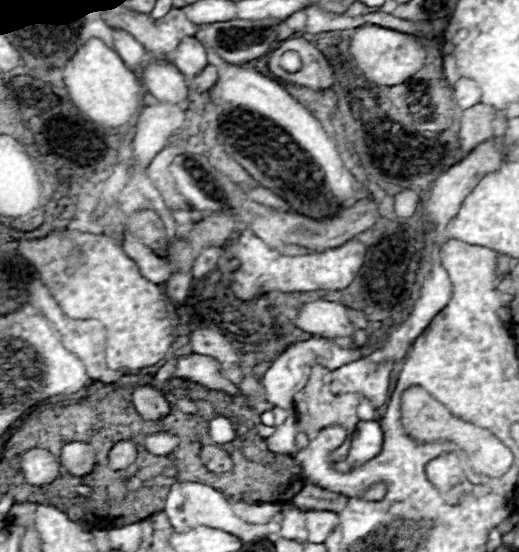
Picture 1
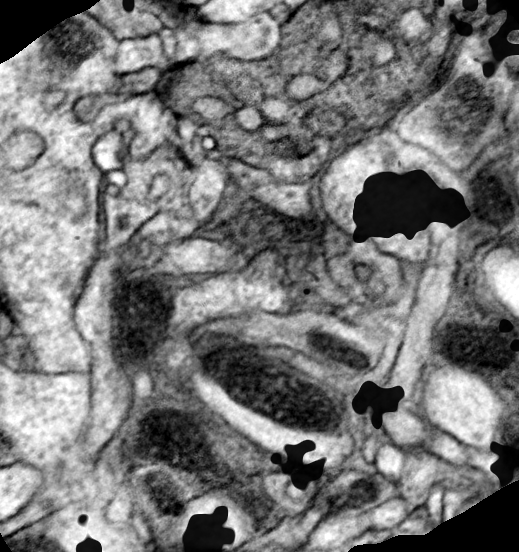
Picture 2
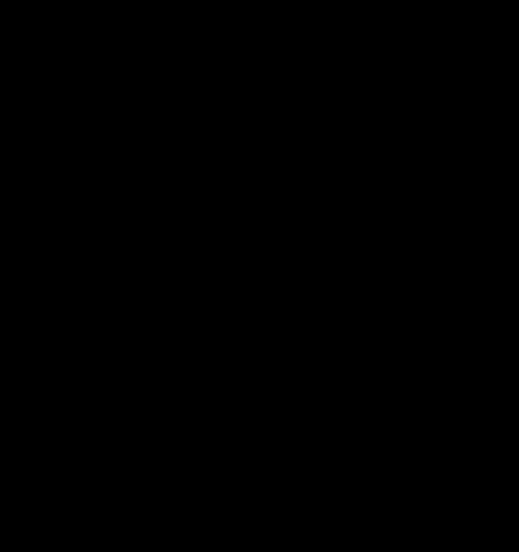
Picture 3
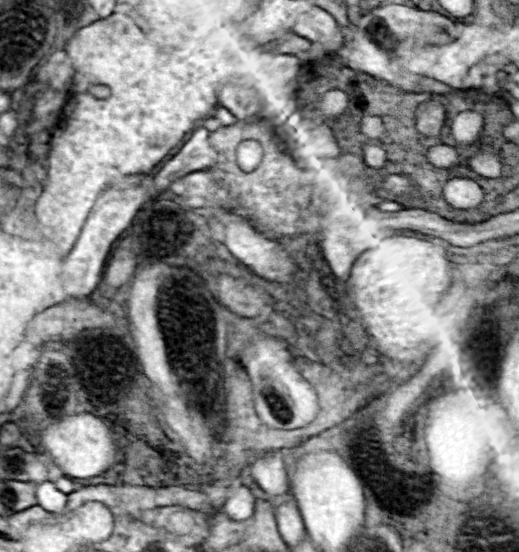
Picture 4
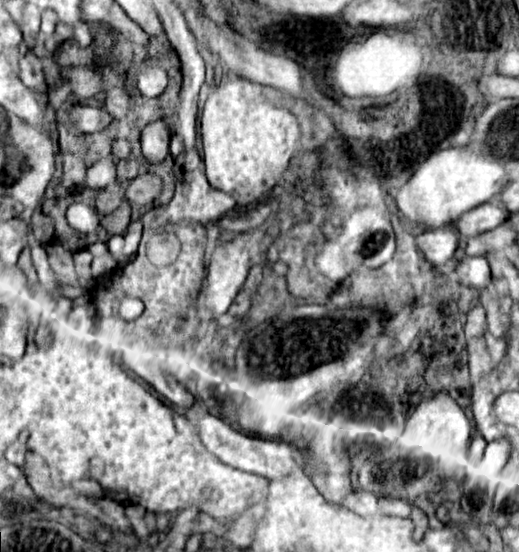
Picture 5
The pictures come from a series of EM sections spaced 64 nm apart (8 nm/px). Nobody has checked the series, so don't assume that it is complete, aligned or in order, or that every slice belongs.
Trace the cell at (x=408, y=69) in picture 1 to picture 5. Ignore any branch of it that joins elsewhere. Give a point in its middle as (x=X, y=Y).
(x=438, y=430)

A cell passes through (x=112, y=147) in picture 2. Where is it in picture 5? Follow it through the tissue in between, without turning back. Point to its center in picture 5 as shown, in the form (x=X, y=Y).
(x=84, y=314)

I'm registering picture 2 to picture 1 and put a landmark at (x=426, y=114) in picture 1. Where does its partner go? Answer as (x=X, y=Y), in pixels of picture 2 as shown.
(x=151, y=482)

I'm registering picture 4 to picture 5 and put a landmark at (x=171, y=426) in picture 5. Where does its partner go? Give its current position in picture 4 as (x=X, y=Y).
(x=132, y=170)

